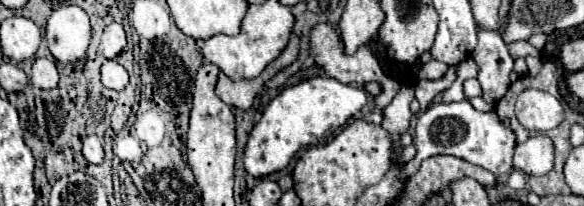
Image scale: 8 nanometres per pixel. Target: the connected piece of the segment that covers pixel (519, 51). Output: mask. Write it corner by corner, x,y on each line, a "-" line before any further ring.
517,41
517,43
511,43
509,45
509,53
513,59
519,59
519,57
527,57
527,55
535,55
535,57
541,57
541,49
529,45
527,41

